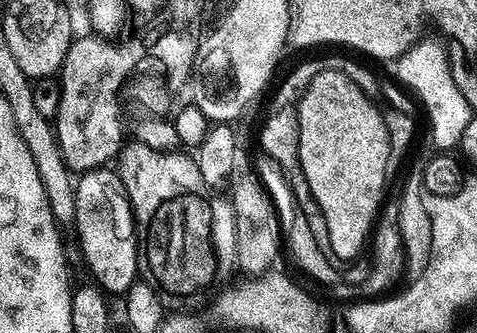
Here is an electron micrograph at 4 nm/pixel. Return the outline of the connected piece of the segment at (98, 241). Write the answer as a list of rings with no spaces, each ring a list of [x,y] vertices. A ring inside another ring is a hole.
[[[112,168],[84,170],[76,178],[75,230],[81,240],[81,251],[85,255],[85,265],[94,282],[106,294],[124,295],[139,277],[139,246],[137,243],[137,222],[133,220],[133,208],[120,172]]]

